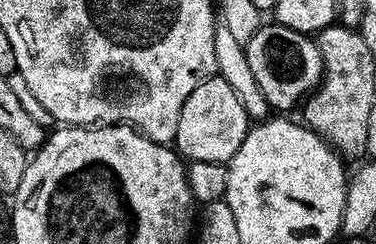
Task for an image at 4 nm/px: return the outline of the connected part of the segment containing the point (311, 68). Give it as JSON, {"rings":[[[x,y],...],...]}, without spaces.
{"rings":[[[265,24],[249,42],[244,43],[244,47],[251,73],[274,111],[289,112],[293,105],[296,107],[321,84],[321,53],[310,35],[300,34],[286,26]]]}

